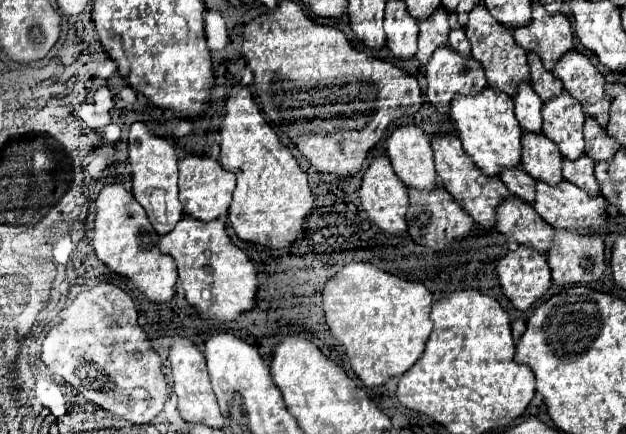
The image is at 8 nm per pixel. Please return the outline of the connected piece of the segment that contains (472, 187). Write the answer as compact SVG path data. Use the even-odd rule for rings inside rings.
M444 133L444 135L434 135L430 139L432 151L434 151L434 161L436 161L436 173L444 185L444 189L462 203L462 207L474 217L474 221L484 227L490 229L494 227L494 219L496 219L496 205L506 199L510 195L510 191L506 189L506 185L500 181L500 177L488 177L484 175L476 163L472 163L472 157L462 149L460 145L460 137L456 133Z

